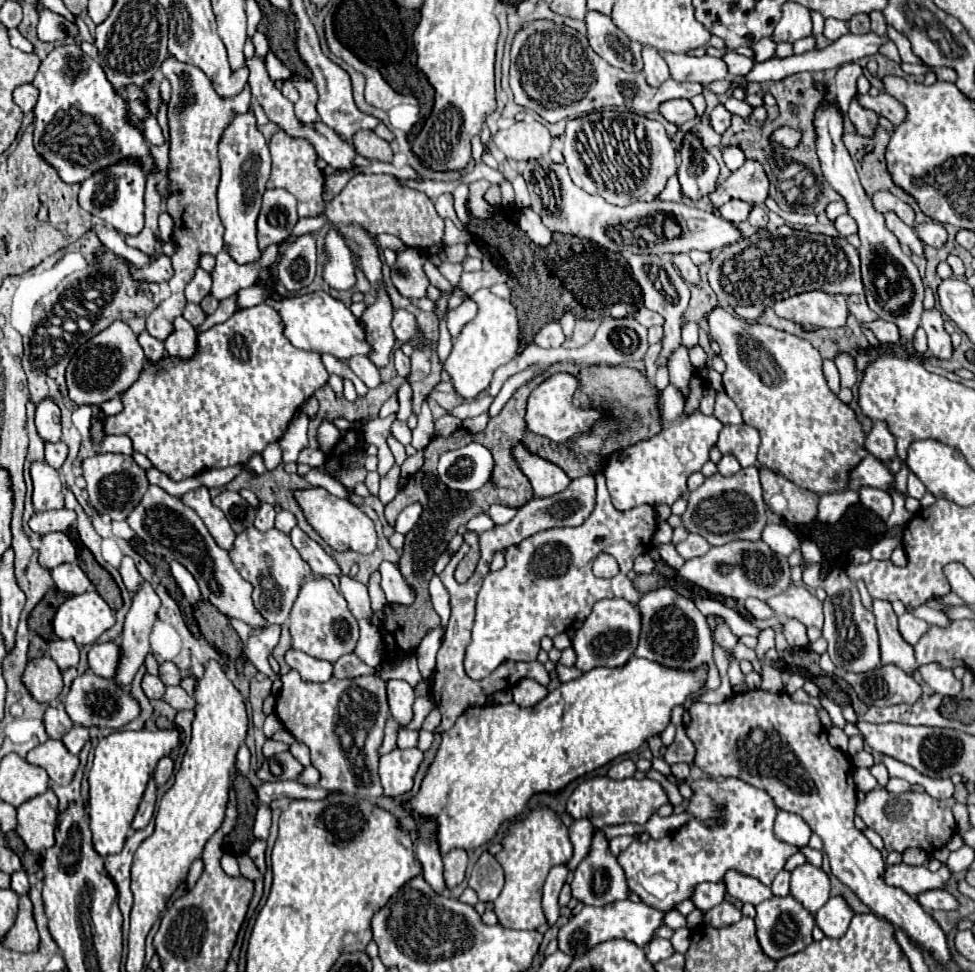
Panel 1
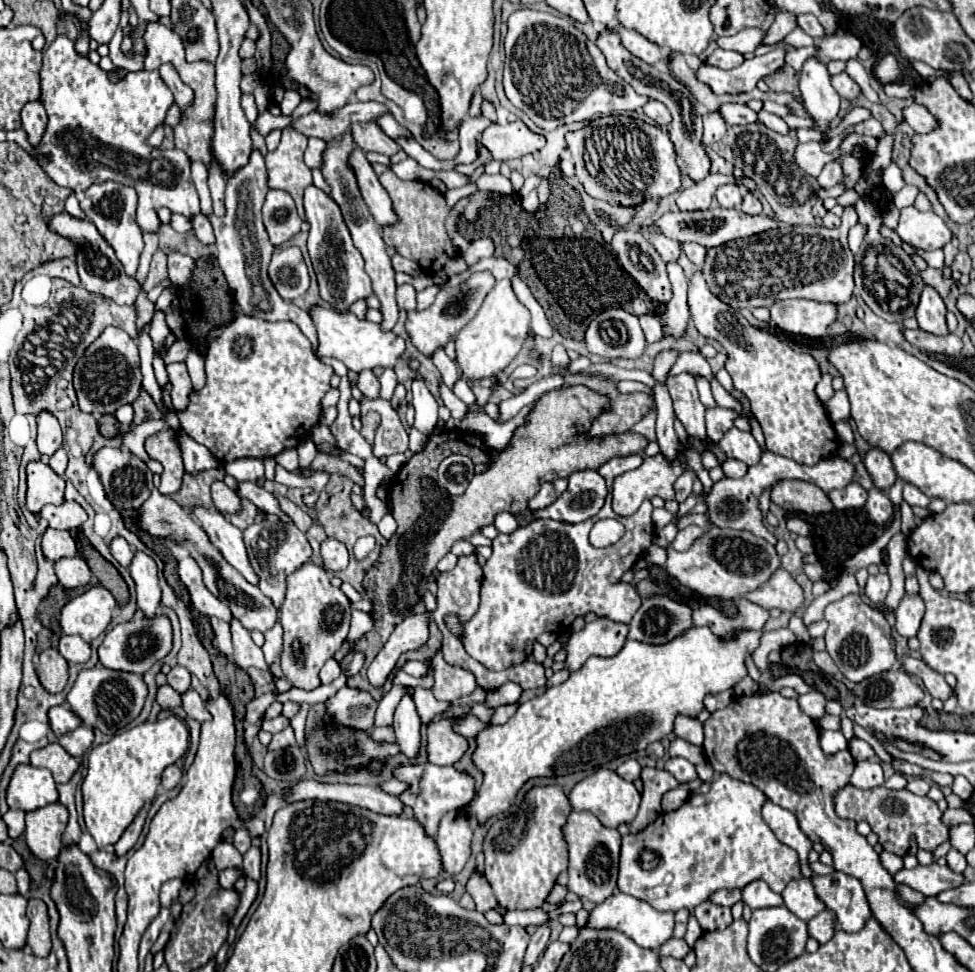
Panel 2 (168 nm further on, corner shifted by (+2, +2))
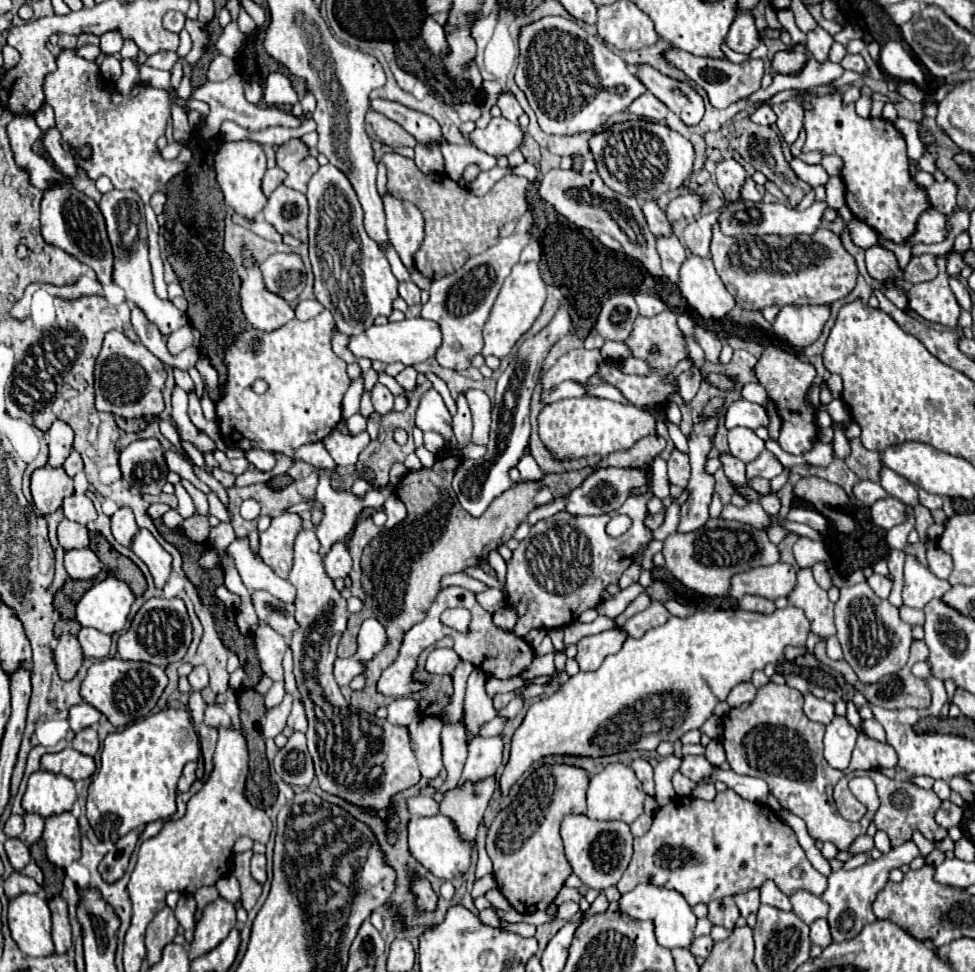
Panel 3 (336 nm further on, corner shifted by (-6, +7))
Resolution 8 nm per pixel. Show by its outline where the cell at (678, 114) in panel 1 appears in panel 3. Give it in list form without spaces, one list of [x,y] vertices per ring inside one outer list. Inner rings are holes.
[[[645,92],[643,96],[639,96],[629,110],[639,118],[649,118],[655,122],[661,122],[667,116],[667,106],[661,100],[657,100],[651,92]]]

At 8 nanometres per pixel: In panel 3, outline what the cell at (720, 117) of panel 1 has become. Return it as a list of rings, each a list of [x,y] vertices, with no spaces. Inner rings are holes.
[[[759,104],[759,106],[755,108],[755,112],[753,112],[749,118],[751,118],[753,122],[757,122],[757,124],[765,124],[765,126],[775,124],[775,120],[777,120],[777,116],[775,116],[775,112],[771,110],[769,104]]]

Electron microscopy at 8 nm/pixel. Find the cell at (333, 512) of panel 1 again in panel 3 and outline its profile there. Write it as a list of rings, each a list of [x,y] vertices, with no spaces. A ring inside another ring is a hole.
[[[335,542],[331,550],[325,556],[325,572],[329,578],[347,578],[349,570],[353,566],[351,552],[345,542]]]

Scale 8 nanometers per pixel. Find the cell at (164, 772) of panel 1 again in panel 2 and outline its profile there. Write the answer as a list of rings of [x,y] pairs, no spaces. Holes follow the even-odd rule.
[[[169,765],[163,771],[163,787],[165,789],[173,789],[173,787],[177,787],[179,781],[181,781],[181,769],[177,765]]]

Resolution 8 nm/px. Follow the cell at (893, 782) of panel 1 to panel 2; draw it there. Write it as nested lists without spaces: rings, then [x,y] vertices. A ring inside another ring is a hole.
[[[913,777],[913,779],[909,779],[907,789],[909,789],[911,793],[915,793],[915,795],[927,795],[927,793],[929,793],[929,789],[931,789],[931,783],[929,783],[927,779]]]

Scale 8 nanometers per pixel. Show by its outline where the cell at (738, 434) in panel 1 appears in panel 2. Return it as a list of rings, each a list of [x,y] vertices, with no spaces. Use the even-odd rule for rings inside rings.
[[[737,427],[729,429],[723,435],[723,439],[719,441],[719,447],[725,451],[725,455],[729,459],[739,459],[739,461],[747,463],[749,467],[757,465],[759,457],[761,457],[761,449],[759,449],[757,441],[753,439],[753,435],[739,431]]]

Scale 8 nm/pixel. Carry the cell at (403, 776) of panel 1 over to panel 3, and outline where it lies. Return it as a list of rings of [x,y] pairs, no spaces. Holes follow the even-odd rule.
[[[475,736],[469,742],[469,756],[465,760],[465,768],[457,786],[463,786],[465,782],[477,784],[495,776],[495,770],[501,766],[501,754],[503,742],[499,736],[493,738]]]

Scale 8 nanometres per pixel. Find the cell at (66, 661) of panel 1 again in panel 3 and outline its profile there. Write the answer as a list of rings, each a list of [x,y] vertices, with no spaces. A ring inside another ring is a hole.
[[[81,628],[79,634],[79,644],[83,648],[85,658],[105,658],[111,648],[111,636],[103,634],[95,628]]]

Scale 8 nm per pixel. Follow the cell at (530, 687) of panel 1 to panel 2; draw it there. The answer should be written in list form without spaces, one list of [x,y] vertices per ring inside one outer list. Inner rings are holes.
[[[517,703],[495,709],[495,713],[493,713],[493,717],[491,717],[491,723],[493,723],[493,725],[503,725],[503,723],[515,713],[515,709],[517,709]]]

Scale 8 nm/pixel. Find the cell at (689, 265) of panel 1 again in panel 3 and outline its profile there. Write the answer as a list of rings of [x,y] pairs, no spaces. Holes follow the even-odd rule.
[[[655,200],[643,202],[643,214],[645,214],[645,218],[647,218],[649,230],[651,230],[655,236],[663,236],[663,238],[673,236],[673,226],[671,226],[671,222],[667,220],[665,212],[657,206]]]

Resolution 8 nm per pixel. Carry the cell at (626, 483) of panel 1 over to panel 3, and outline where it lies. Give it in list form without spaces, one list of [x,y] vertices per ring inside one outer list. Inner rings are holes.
[[[743,398],[729,404],[723,418],[725,418],[725,428],[745,426],[745,428],[755,430],[759,426],[769,426],[769,418],[765,414],[765,408],[761,408],[759,404],[747,402]]]

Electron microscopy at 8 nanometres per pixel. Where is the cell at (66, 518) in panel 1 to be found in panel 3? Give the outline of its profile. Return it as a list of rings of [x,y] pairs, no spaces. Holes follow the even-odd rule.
[[[73,494],[73,496],[65,498],[61,508],[63,508],[63,514],[67,520],[73,520],[83,526],[87,526],[89,522],[93,522],[97,518],[95,506],[93,506],[91,498],[85,494]]]

